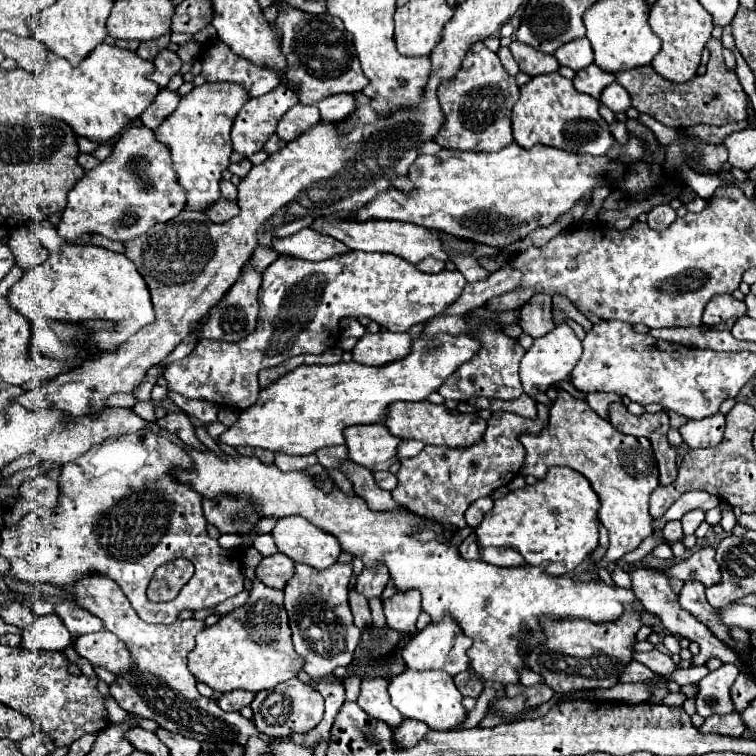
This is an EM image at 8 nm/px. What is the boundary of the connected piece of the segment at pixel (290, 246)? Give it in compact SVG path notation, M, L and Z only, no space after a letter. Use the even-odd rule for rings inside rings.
M304 227L302 231L290 235L290 237L280 237L272 239L272 249L278 255L290 255L306 261L324 261L334 255L346 253L348 247L328 235L316 233L310 227Z

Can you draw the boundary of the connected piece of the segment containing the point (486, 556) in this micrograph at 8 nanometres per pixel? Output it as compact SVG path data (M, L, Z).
M486 547L486 549L480 549L482 551L482 559L492 563L492 565L498 565L498 567L520 567L520 565L526 565L524 557L516 551L516 549L500 549L500 547Z

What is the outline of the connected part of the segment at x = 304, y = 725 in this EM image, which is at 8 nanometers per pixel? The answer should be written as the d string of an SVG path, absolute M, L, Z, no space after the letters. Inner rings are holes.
M290 679L288 683L282 683L276 687L276 691L260 691L260 695L252 701L254 711L254 725L260 727L260 733L270 737L288 737L292 733L306 733L314 729L322 715L324 715L324 699L322 695L308 683L302 683L300 679Z

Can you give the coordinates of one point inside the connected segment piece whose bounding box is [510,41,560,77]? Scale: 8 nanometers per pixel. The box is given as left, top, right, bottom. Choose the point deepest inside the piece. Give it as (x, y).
(533, 62)

